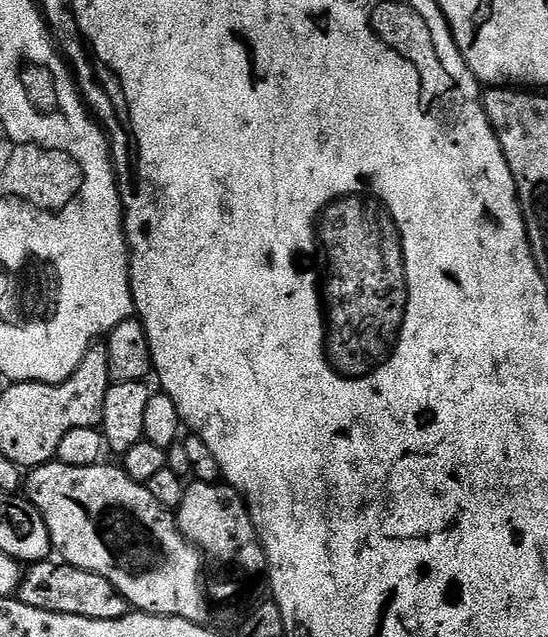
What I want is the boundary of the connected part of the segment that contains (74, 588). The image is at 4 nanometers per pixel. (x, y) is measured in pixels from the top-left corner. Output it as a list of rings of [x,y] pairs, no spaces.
[[[55,559],[37,561],[26,566],[25,572],[19,579],[17,599],[41,611],[77,615],[85,619],[101,619],[102,621],[121,619],[129,611],[127,601],[119,594],[117,587],[109,583],[109,579],[101,575],[93,575],[93,571],[81,571],[77,567],[60,563]]]

